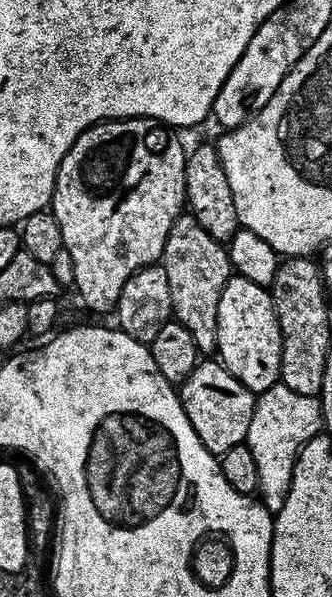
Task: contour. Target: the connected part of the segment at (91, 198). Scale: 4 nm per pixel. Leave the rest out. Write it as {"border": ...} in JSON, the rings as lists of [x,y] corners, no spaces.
{"border":[[[120,117],[113,121],[100,121],[98,125],[92,125],[86,129],[78,139],[69,147],[65,159],[61,159],[59,170],[55,176],[55,190],[51,196],[49,212],[61,223],[61,239],[63,247],[69,251],[69,256],[73,258],[73,275],[75,276],[74,292],[79,292],[79,297],[95,313],[108,313],[114,310],[121,295],[121,287],[139,269],[144,269],[147,265],[154,265],[162,258],[165,239],[169,235],[169,227],[173,227],[175,220],[180,217],[185,209],[184,193],[185,185],[185,163],[187,153],[183,145],[174,137],[172,130],[161,121],[155,121],[151,117]]]}

